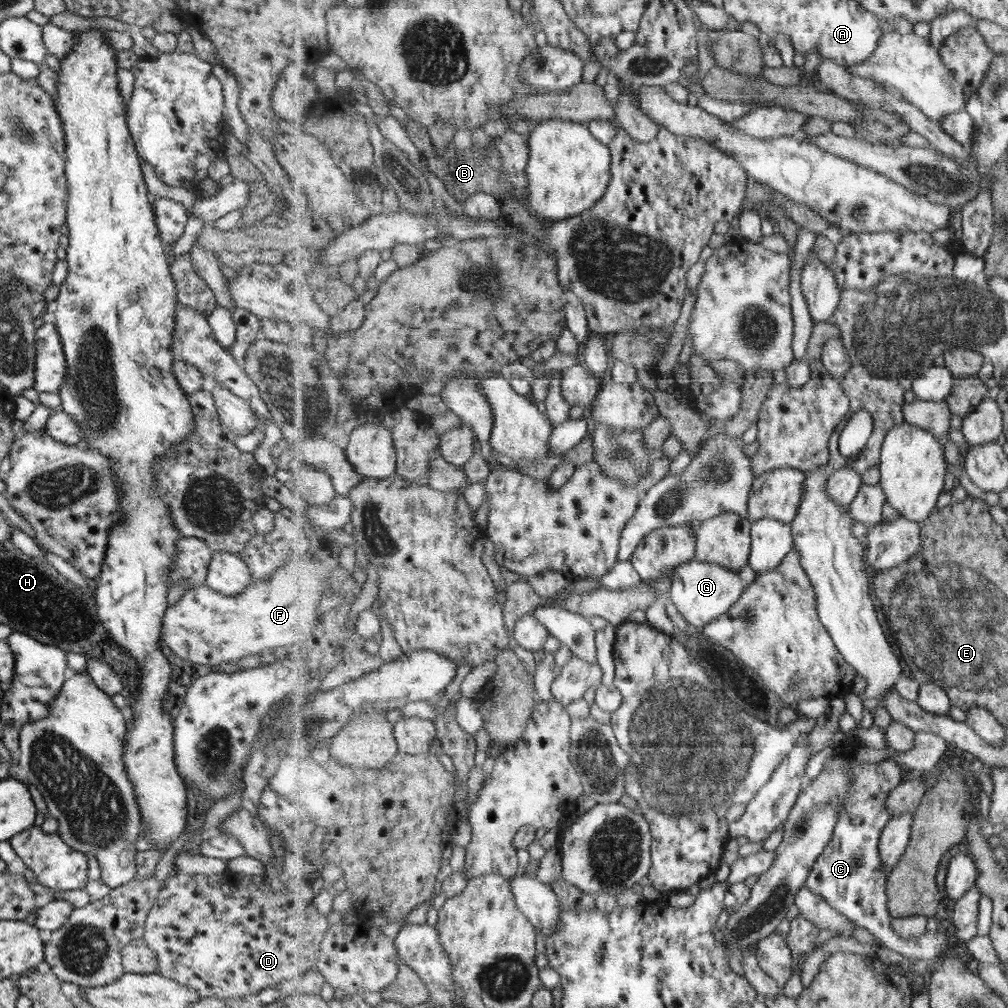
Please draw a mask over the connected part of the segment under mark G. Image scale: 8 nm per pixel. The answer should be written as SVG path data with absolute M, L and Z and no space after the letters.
M693 560L676 568L672 577L670 599L681 611L683 617L699 630L710 622L718 619L722 614L728 613L732 606L741 598L749 586L756 582L758 572L747 565L744 569L732 571L719 563L701 562Z

